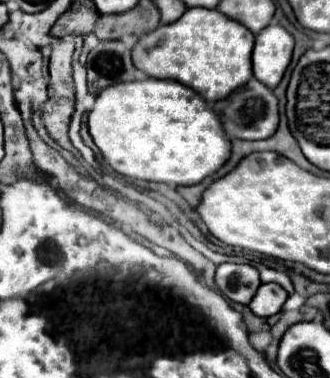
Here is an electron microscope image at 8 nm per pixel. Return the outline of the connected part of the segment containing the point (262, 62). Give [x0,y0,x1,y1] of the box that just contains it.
[253,23,293,89]

